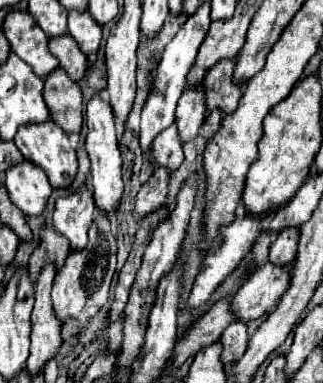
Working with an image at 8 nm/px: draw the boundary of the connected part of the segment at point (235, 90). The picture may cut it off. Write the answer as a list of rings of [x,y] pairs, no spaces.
[[[224,59],[224,63],[216,63],[216,67],[204,77],[208,111],[220,107],[224,115],[228,115],[238,107],[242,87],[234,83],[234,65],[236,59]]]

